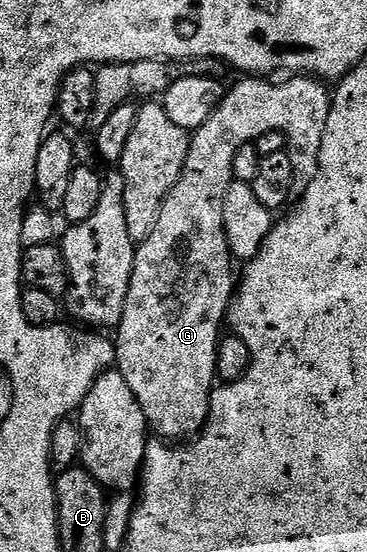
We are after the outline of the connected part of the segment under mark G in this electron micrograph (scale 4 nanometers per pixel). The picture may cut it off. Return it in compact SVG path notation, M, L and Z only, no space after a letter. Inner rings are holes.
M248 75L240 80L244 81L238 82L233 89L229 88L225 92L222 103L214 111L214 115L210 115L210 119L206 119L206 123L202 123L202 127L198 127L191 134L188 143L188 154L186 155L186 167L182 171L178 183L174 183L170 195L162 203L162 211L158 215L158 223L154 223L154 231L150 231L148 238L136 245L134 271L130 275L130 291L126 295L126 311L122 315L118 332L115 334L117 337L114 337L116 347L115 368L119 369L120 374L126 379L126 383L130 383L130 391L134 391L134 399L138 399L138 403L142 407L142 415L146 415L149 430L157 438L167 439L172 443L184 443L203 433L204 425L208 422L212 390L218 381L216 376L216 349L220 346L220 338L222 336L220 324L222 326L225 324L228 306L234 296L234 277L232 281L234 258L231 251L228 250L226 227L224 226L226 191L230 191L233 182L234 155L238 155L238 151L242 151L242 147L253 144L262 135L266 135L270 131L278 131L284 136L286 152L292 156L292 162L294 163L294 187L292 192L296 195L302 195L310 187L310 183L314 183L314 179L318 179L320 156L322 155L322 138L326 136L326 123L330 119L330 111L332 110L332 93L330 89L324 86L327 84L323 80L317 79L312 75L292 75L287 79L269 79L264 75Z

